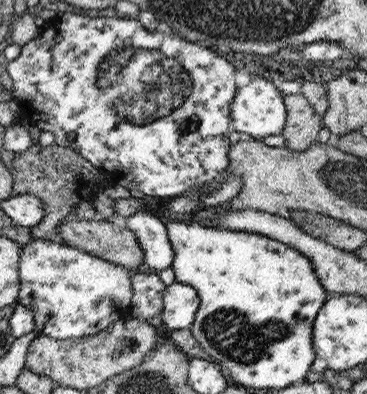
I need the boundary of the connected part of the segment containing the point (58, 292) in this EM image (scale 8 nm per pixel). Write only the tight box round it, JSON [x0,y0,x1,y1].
[17,239,133,340]

